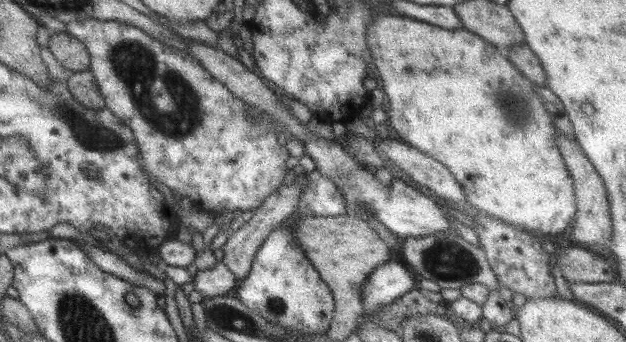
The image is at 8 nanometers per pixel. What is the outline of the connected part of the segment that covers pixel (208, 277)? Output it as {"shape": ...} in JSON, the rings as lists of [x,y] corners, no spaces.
{"shape":[[[218,262],[208,270],[198,270],[194,276],[194,287],[204,298],[228,295],[236,286],[237,277],[226,265]]]}

